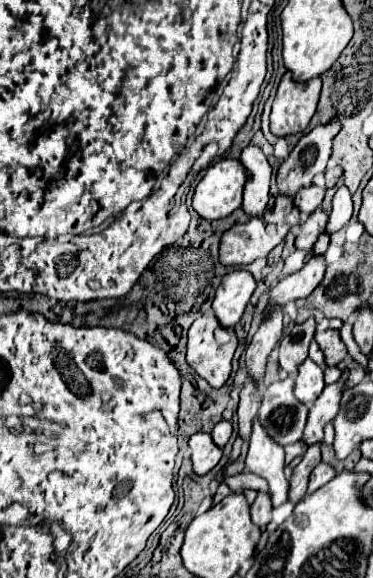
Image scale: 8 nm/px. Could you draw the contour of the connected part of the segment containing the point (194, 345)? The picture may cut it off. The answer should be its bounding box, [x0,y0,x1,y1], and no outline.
[188,315,236,389]

